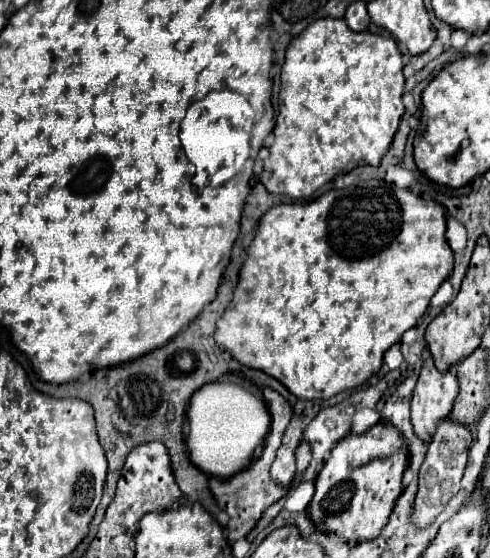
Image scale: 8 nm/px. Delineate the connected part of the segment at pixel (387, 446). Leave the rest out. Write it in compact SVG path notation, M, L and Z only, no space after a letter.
M378 423L362 435L350 433L340 439L316 477L316 493L308 507L316 525L344 539L374 539L402 493L402 473L408 467L408 457L400 451L402 445L400 431L390 423Z

